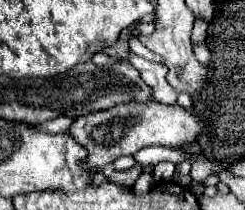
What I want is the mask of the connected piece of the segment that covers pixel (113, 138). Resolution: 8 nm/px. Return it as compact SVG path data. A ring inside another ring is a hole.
M149 101L149 105L127 103L127 105L117 105L109 111L83 115L69 127L69 133L75 137L75 141L87 149L87 157L83 159L83 165L87 169L103 169L105 165L113 163L113 159L121 155L135 155L139 149L147 145L181 147L185 143L195 141L195 137L201 131L203 123L195 117L193 109L183 111L179 105L167 107L157 101Z

